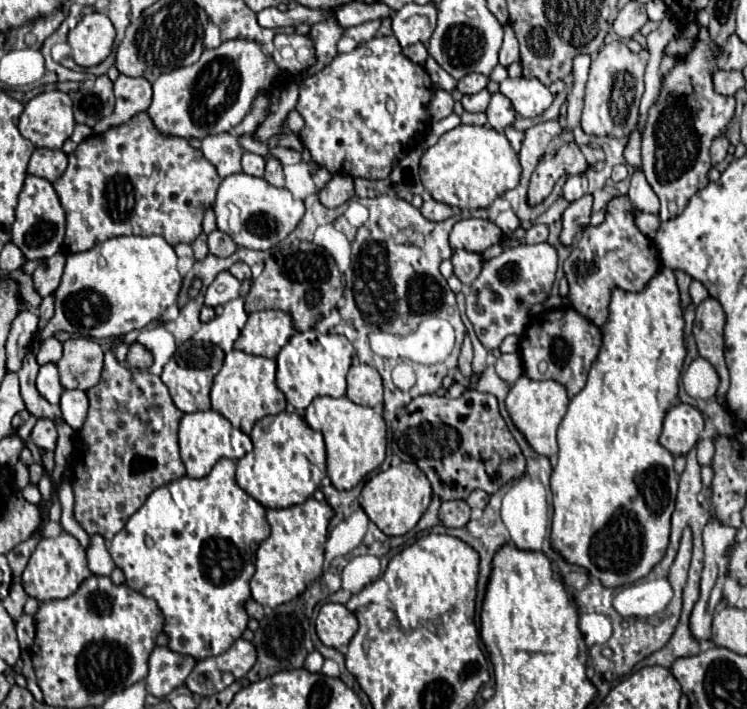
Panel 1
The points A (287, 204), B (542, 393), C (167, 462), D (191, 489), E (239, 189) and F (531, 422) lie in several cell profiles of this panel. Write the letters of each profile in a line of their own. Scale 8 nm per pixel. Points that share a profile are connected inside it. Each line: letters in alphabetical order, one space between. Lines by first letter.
A E
B F
C
D

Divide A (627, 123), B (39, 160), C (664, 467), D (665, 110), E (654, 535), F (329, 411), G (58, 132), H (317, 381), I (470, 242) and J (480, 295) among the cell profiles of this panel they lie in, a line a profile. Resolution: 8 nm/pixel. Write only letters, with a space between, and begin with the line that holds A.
A
B
C E
D
F
G
H
I
J

